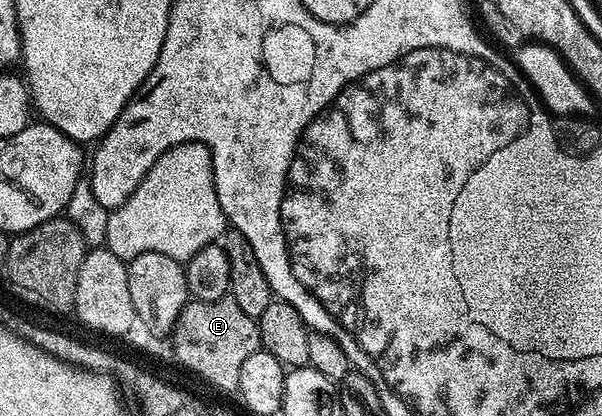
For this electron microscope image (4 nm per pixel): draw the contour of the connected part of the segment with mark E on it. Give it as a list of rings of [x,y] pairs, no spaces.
[[[226,297],[219,301],[193,299],[186,303],[176,322],[179,324],[178,355],[194,368],[191,375],[221,391],[236,392],[243,361],[247,361],[251,353],[262,350],[257,320],[247,317],[233,299]]]

